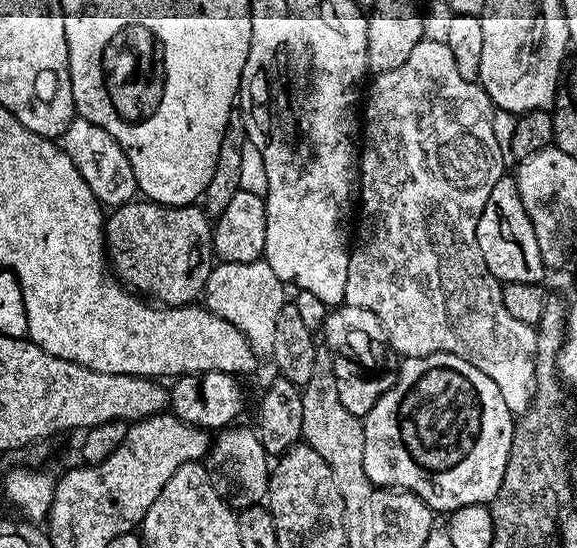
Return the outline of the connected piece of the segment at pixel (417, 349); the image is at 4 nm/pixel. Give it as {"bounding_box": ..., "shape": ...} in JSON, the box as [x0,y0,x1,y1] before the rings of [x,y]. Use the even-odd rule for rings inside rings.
{"bounding_box":[345,39,538,415],"shape":[[[423,39],[416,45],[412,55],[408,55],[408,59],[404,59],[400,67],[396,67],[396,71],[384,71],[377,74],[373,80],[374,82],[368,85],[368,92],[364,97],[364,132],[360,137],[360,220],[356,225],[356,240],[350,250],[345,304],[372,311],[372,315],[376,315],[376,319],[380,319],[384,327],[389,348],[403,358],[423,357],[433,353],[455,353],[460,359],[472,363],[472,367],[480,367],[480,371],[484,371],[484,375],[488,375],[488,379],[492,379],[492,383],[500,387],[500,395],[504,395],[504,403],[508,403],[511,413],[521,415],[530,408],[530,402],[534,399],[534,358],[538,356],[538,335],[535,326],[512,319],[511,313],[504,308],[503,282],[494,277],[492,271],[488,271],[488,263],[484,263],[484,255],[480,255],[480,243],[476,235],[484,203],[488,203],[492,187],[496,187],[496,183],[504,175],[499,144],[492,135],[495,108],[490,104],[489,95],[484,92],[478,81],[463,79],[460,71],[456,71],[456,59],[452,59],[452,51],[448,51],[445,40],[442,39]]]}

